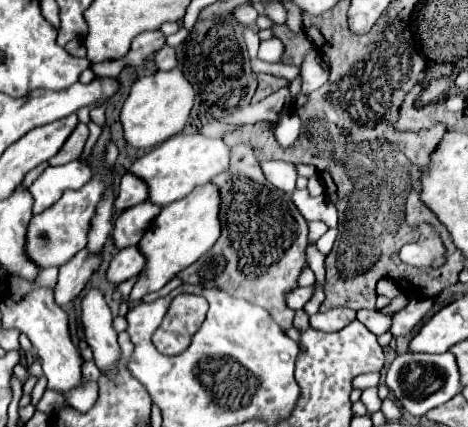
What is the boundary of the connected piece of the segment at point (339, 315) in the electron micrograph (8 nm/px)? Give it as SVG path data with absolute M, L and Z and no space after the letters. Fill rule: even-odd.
M335 308L335 310L329 310L325 314L313 314L311 316L311 326L315 330L321 330L321 332L337 332L341 328L345 328L355 316L355 310L347 310L347 308Z

